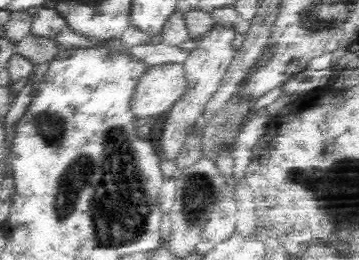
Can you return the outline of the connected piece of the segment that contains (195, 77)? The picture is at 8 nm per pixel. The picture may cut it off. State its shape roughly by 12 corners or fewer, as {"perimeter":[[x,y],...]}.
{"perimeter":[[214,24],[187,52],[183,96],[159,148],[175,163],[186,127],[217,91],[236,55],[238,27]]}

